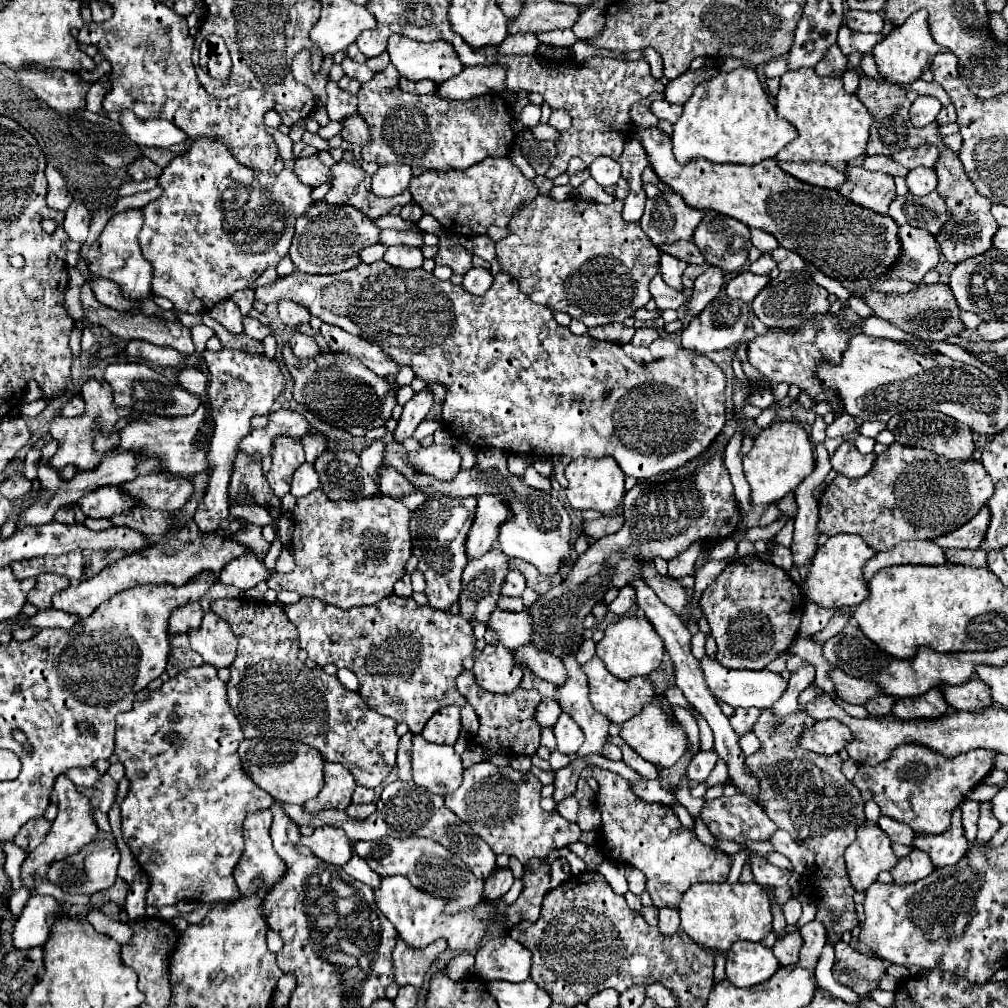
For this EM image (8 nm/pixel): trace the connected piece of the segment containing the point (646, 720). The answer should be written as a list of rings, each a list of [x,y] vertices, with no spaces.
[[[657,693],[647,705],[643,705],[643,711],[639,715],[635,715],[635,719],[629,719],[627,723],[623,723],[621,729],[621,737],[627,741],[629,747],[633,747],[645,761],[659,765],[663,769],[671,767],[673,763],[677,763],[685,751],[687,751],[687,733],[683,731],[681,723],[677,719],[669,721],[669,713],[663,709],[661,701],[665,699],[665,695]]]

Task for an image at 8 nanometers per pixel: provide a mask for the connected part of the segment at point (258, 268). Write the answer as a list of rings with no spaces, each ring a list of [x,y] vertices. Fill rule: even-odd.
[[[189,137],[189,149],[183,153],[183,155],[177,155],[161,173],[159,177],[159,185],[163,187],[163,195],[155,201],[151,201],[149,205],[143,207],[145,211],[145,223],[143,223],[143,229],[139,233],[139,247],[143,251],[143,257],[151,263],[153,267],[153,291],[159,295],[159,297],[165,297],[169,299],[177,311],[183,311],[183,313],[207,313],[219,299],[227,299],[231,297],[235,291],[239,289],[247,289],[251,287],[257,277],[269,267],[269,265],[277,265],[279,259],[283,255],[289,253],[289,245],[291,245],[291,239],[293,239],[293,231],[295,231],[295,219],[299,215],[305,213],[305,209],[311,205],[311,187],[299,183],[299,179],[295,177],[295,173],[291,169],[283,169],[281,173],[277,175],[271,175],[271,173],[265,173],[265,171],[255,171],[255,169],[249,169],[245,165],[241,165],[233,153],[229,151],[227,145],[223,145],[221,141],[217,139],[211,139],[211,137],[195,137],[191,139]]]

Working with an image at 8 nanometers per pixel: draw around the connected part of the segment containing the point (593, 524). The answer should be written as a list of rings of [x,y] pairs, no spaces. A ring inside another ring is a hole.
[[[617,513],[617,515],[603,515],[595,521],[583,521],[583,529],[587,531],[587,535],[591,535],[591,539],[601,539],[605,535],[611,535],[611,533],[617,533],[625,523],[625,517],[623,513]]]

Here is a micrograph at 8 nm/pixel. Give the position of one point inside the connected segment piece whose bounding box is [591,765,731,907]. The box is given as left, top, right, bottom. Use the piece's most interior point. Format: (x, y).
(648, 836)

